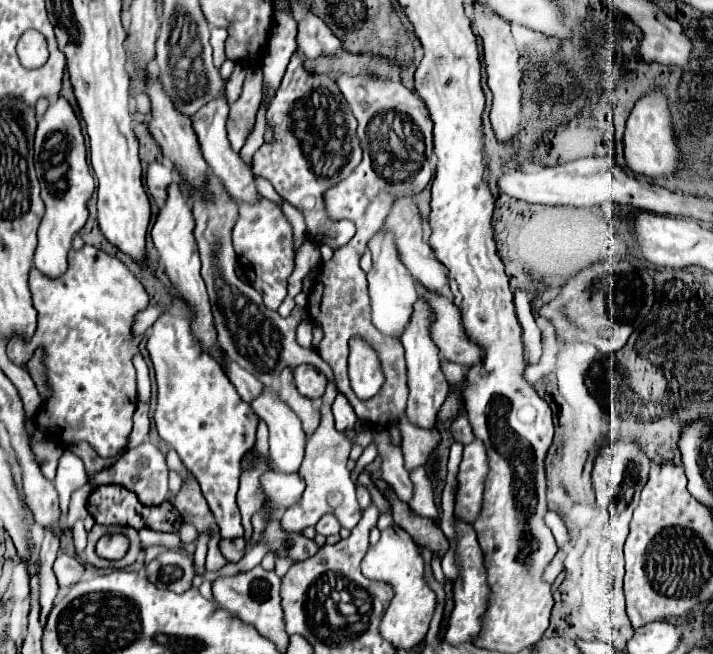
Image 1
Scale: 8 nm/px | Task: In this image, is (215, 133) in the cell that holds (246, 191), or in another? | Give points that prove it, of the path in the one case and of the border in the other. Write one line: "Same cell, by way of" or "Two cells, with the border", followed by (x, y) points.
Same cell, by way of (243, 195), (223, 170)

